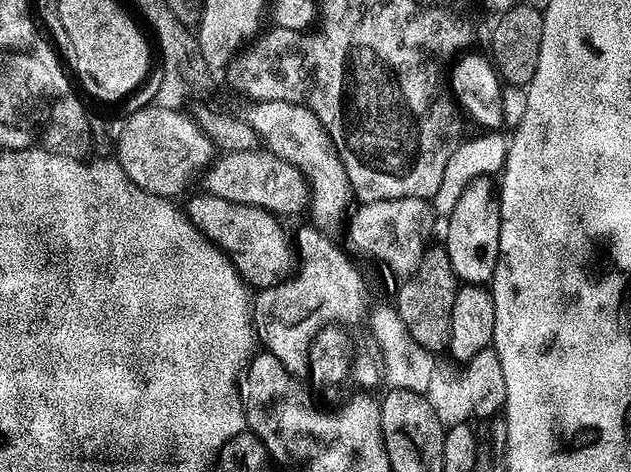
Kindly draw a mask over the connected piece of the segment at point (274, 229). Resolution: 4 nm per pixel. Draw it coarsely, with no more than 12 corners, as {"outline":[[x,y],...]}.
{"outline":[[209,194],[184,211],[261,290],[290,279],[296,248],[267,208]]}

